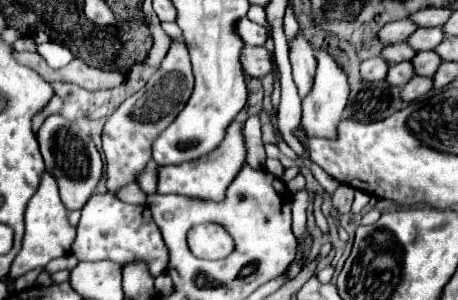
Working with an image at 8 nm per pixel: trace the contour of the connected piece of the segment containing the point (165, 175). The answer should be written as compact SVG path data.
M233 121L225 131L225 139L213 153L207 153L205 157L199 157L195 161L181 163L175 167L161 167L157 193L179 193L179 195L189 195L189 197L205 197L205 199L221 201L221 197L225 197L229 183L245 165L245 157L247 157L247 147L245 147L245 137L243 137L243 127L237 121Z

